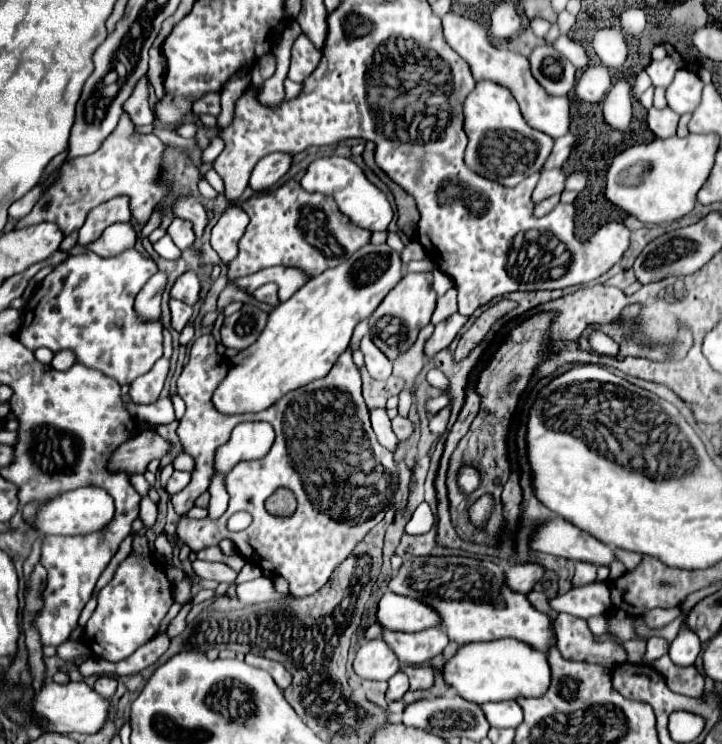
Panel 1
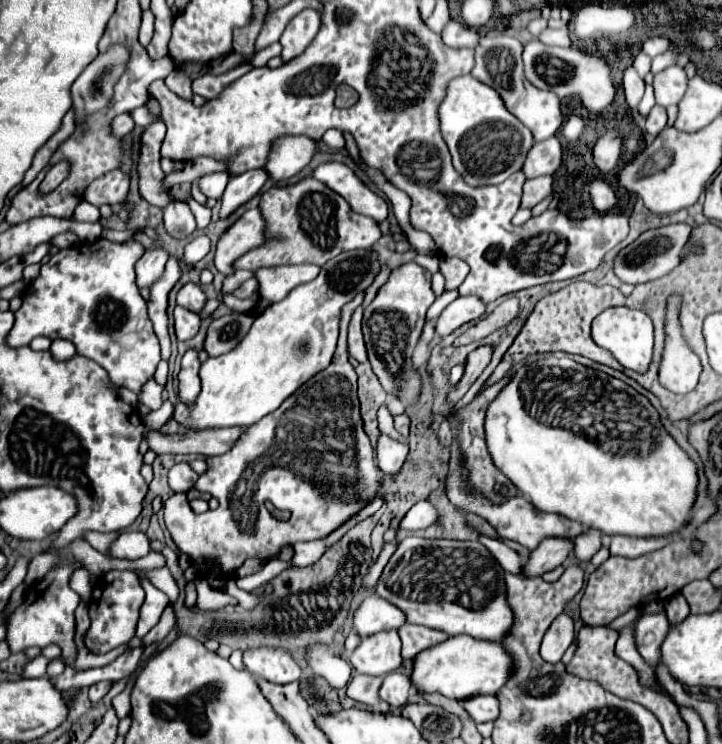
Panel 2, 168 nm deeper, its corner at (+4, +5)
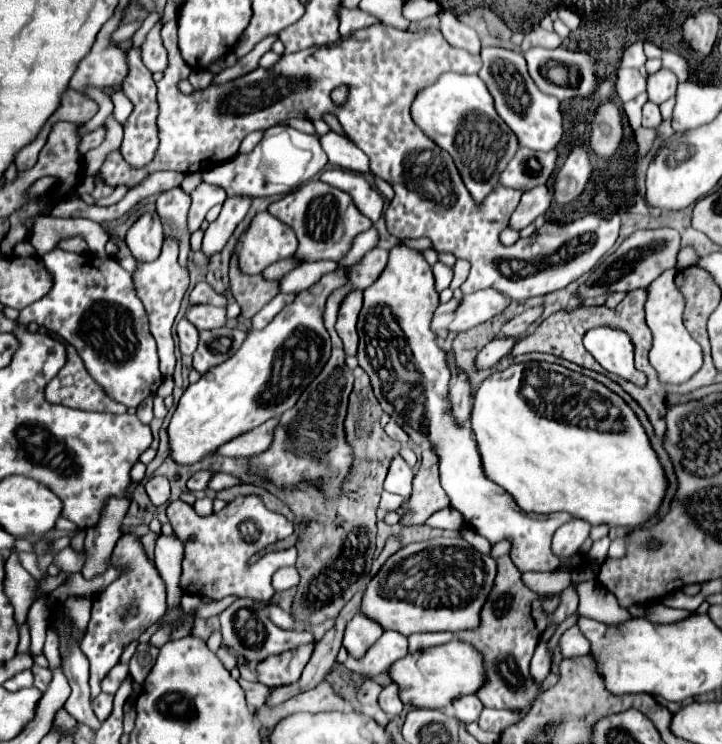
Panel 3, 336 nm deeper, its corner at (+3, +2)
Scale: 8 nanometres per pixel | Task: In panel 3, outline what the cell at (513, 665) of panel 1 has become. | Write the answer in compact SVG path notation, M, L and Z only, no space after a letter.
M453 639L447 645L405 655L403 659L395 661L387 673L391 681L397 683L403 705L413 705L419 709L443 709L457 697L475 693L475 689L483 685L483 657L479 657L471 645L463 645L461 641Z

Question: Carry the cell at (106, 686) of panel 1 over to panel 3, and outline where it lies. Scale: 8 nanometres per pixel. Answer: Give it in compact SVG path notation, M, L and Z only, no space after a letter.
M101 693L101 695L93 701L93 711L95 711L95 715L97 715L99 721L105 721L105 719L111 715L111 709L113 709L113 695Z

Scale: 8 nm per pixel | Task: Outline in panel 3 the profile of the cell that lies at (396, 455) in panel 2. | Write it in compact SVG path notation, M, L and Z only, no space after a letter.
M395 457L395 461L391 463L391 469L387 473L387 479L385 479L385 489L389 493L397 493L397 495L409 499L411 491L413 491L411 481L413 481L413 471L407 467L403 457Z

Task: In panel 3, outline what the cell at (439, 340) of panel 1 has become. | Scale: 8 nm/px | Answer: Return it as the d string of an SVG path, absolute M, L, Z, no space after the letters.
M483 289L477 293L465 295L457 309L457 317L449 325L449 329L457 331L457 333L473 329L473 327L489 321L491 317L503 313L507 305L509 305L509 299L495 289Z

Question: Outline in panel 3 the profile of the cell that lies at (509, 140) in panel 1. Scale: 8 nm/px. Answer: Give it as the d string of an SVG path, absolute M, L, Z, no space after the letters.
M439 75L433 85L421 89L415 95L411 103L411 117L431 141L435 141L453 157L475 205L479 205L495 189L499 173L507 167L507 161L511 161L519 149L517 137L497 115L493 97L479 75Z

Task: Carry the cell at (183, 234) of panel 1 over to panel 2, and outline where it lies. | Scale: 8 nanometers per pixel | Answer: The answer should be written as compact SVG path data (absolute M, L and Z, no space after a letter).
M176 202L164 208L164 228L174 238L186 238L196 230L194 214L186 202Z

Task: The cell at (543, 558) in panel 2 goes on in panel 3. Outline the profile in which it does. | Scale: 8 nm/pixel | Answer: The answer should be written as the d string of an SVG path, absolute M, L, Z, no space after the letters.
M571 519L565 525L561 525L553 535L553 553L559 557L573 555L583 541L589 537L591 525L583 519Z

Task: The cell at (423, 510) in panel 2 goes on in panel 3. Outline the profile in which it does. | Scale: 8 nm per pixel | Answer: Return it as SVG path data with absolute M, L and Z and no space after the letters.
M441 509L437 513L433 513L429 519L427 519L427 525L429 527L439 527L439 529L455 529L459 531L463 527L463 517L459 517L459 511L457 509Z

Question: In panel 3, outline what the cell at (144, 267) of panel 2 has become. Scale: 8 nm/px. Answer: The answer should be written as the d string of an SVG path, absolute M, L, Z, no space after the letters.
M155 211L143 213L125 235L125 243L137 261L155 261L155 257L159 257L163 239L163 225Z

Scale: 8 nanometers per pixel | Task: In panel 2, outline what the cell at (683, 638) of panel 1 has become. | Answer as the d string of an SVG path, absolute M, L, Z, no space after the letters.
M676 594L674 598L668 598L664 602L664 612L666 612L666 618L668 618L670 626L676 626L676 624L680 624L688 618L690 608L688 608L686 598L682 598L682 594Z

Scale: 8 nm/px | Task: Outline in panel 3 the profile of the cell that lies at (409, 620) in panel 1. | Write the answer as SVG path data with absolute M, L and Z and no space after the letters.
M355 615L345 629L345 637L343 637L343 647L349 651L351 657L361 659L367 649L383 635L383 631L379 629L379 625L375 625L375 621L367 621L367 617L359 617Z

